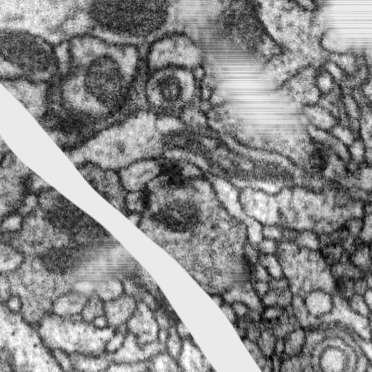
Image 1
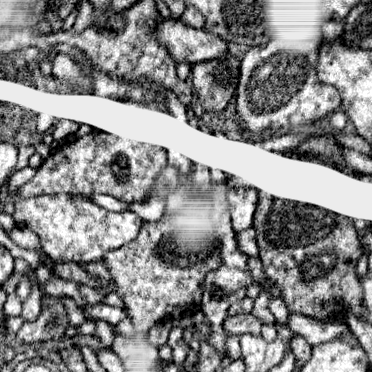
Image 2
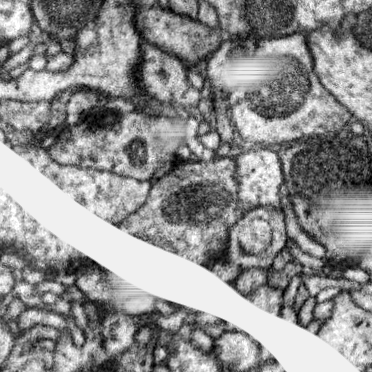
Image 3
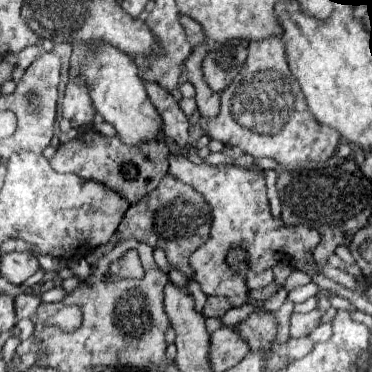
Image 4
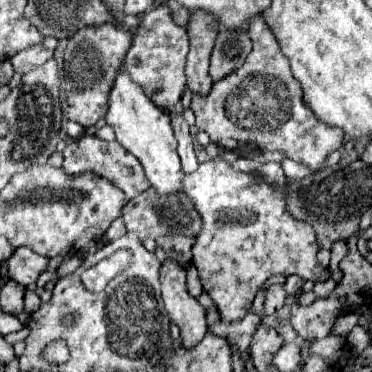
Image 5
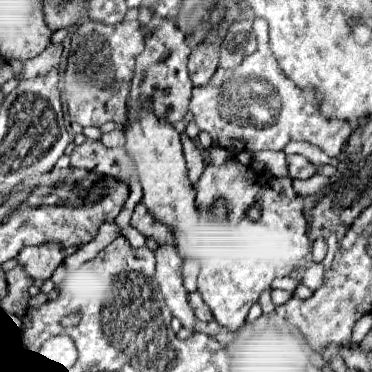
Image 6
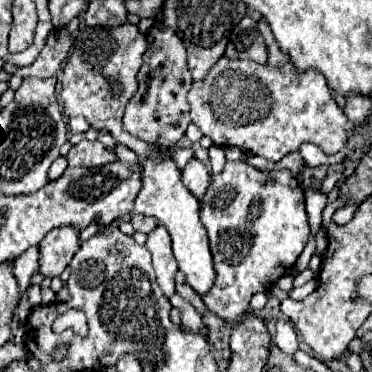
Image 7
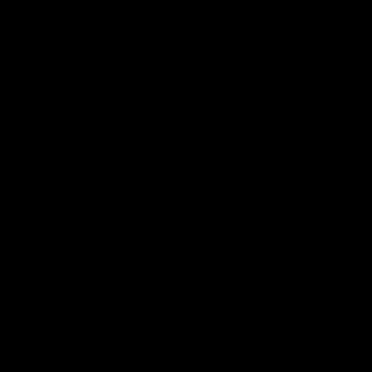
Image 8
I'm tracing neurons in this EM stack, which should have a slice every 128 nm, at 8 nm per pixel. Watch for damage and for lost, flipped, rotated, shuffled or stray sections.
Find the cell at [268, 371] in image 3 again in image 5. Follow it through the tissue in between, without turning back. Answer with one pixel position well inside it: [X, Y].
[346, 322]

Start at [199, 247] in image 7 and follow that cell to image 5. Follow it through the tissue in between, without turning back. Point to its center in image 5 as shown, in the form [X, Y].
[145, 130]

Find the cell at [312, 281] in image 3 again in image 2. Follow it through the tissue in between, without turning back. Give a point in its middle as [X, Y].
[278, 307]

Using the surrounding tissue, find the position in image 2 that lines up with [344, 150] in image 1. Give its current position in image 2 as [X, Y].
[34, 162]

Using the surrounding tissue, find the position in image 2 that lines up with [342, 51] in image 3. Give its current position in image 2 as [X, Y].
[343, 34]

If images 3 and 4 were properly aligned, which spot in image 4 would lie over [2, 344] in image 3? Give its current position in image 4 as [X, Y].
[12, 332]

